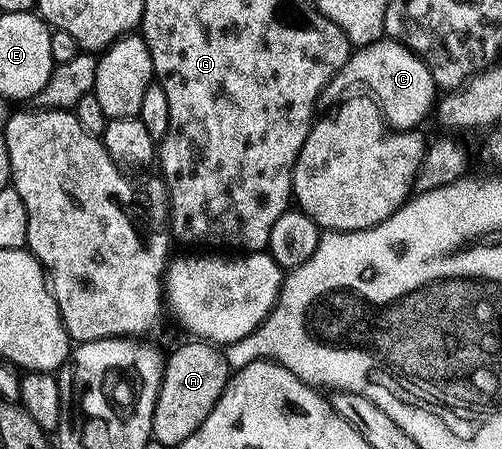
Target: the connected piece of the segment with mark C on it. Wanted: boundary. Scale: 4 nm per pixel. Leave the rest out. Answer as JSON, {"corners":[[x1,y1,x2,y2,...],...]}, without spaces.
{"corners":[[383,38,355,47,346,65,334,76,338,79,338,84,346,84,346,80,362,80,366,88,374,88,374,92,378,92,377,111,382,111,383,118,394,130,417,129,418,123,429,112,431,115,436,104,436,85,428,66,422,57,417,56,400,40]]}

